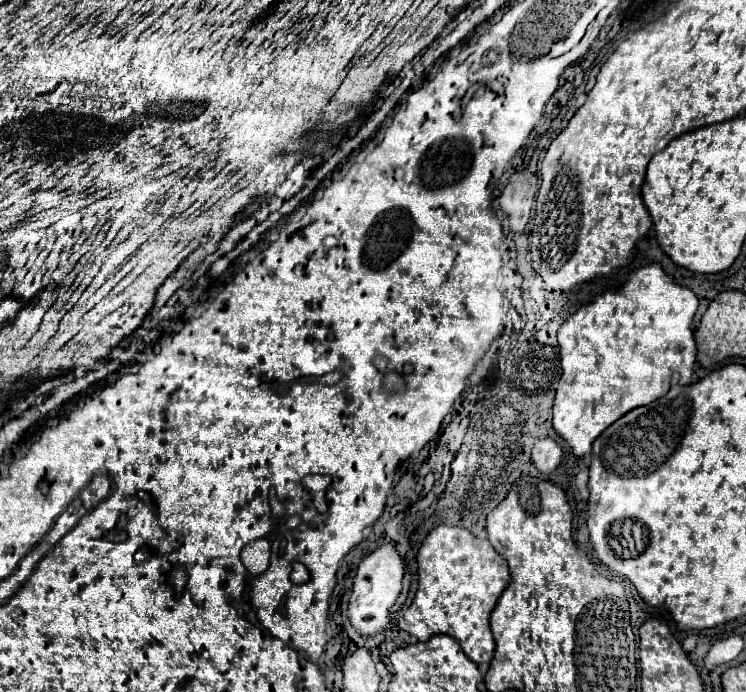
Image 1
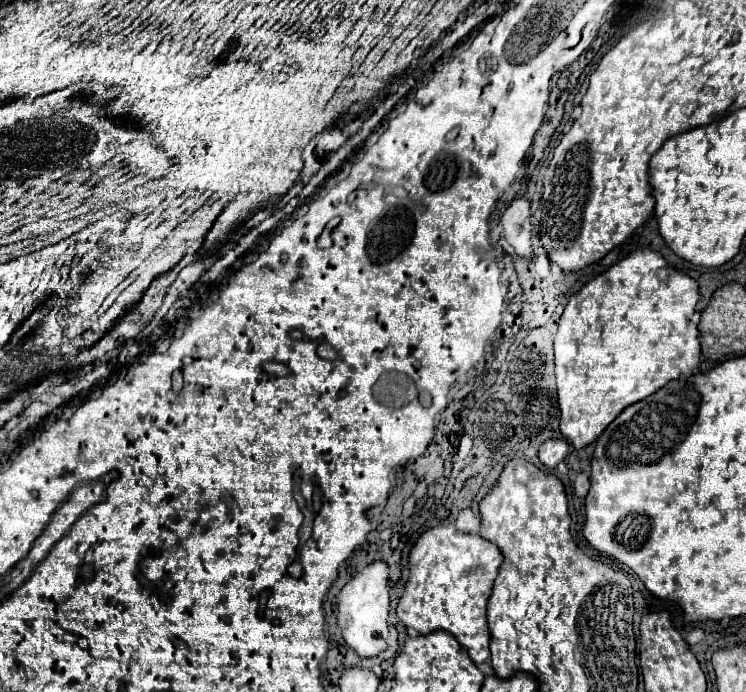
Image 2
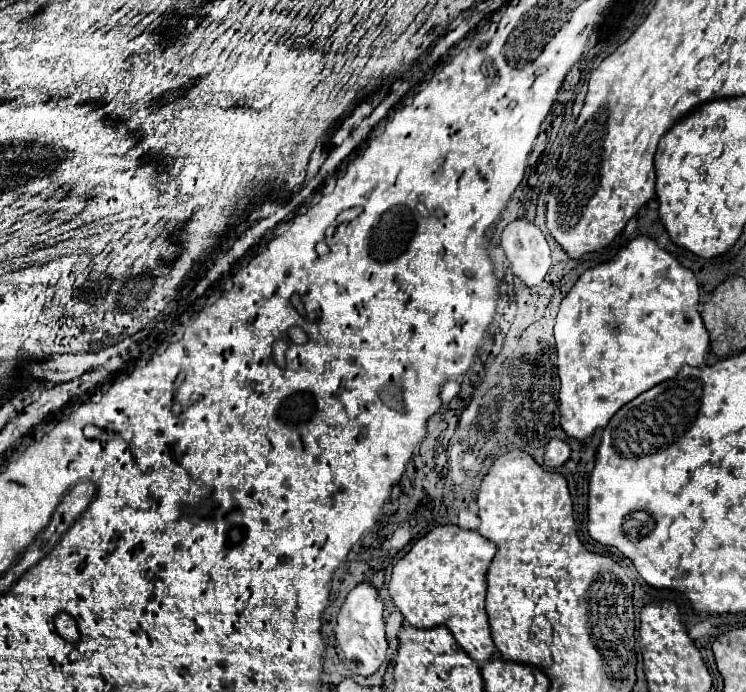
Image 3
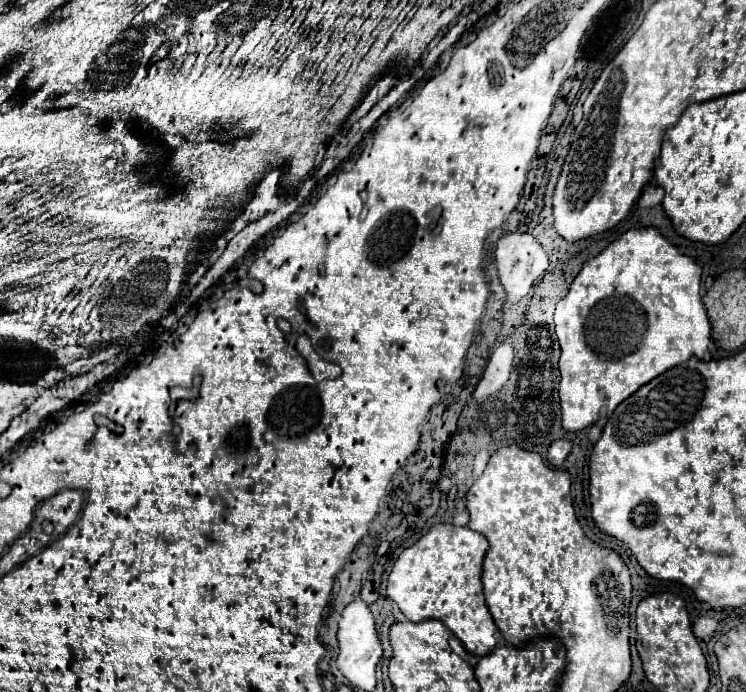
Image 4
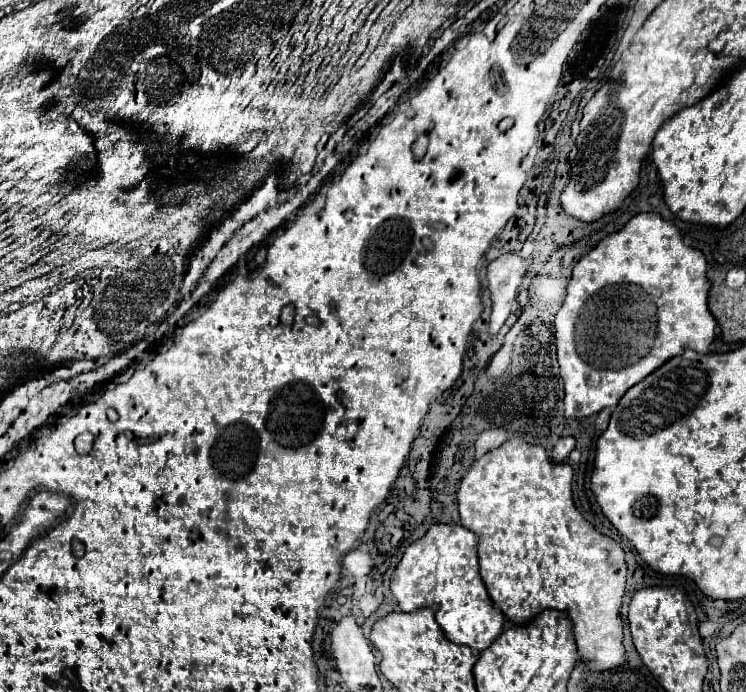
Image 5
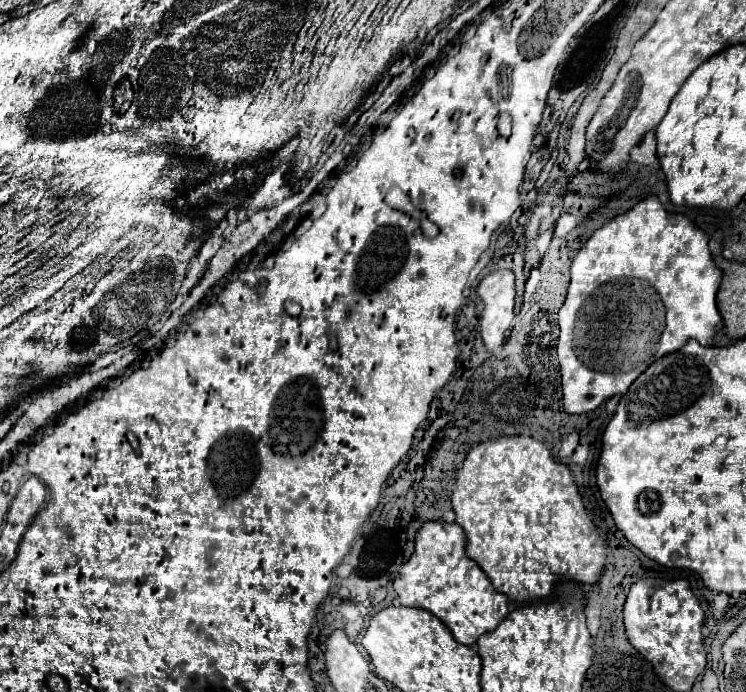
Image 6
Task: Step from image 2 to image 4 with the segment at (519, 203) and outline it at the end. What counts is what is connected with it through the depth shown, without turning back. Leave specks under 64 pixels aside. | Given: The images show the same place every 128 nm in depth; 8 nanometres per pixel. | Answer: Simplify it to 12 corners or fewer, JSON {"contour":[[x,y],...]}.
{"contour":[[510,232],[494,256],[504,310],[548,270],[532,234]]}

